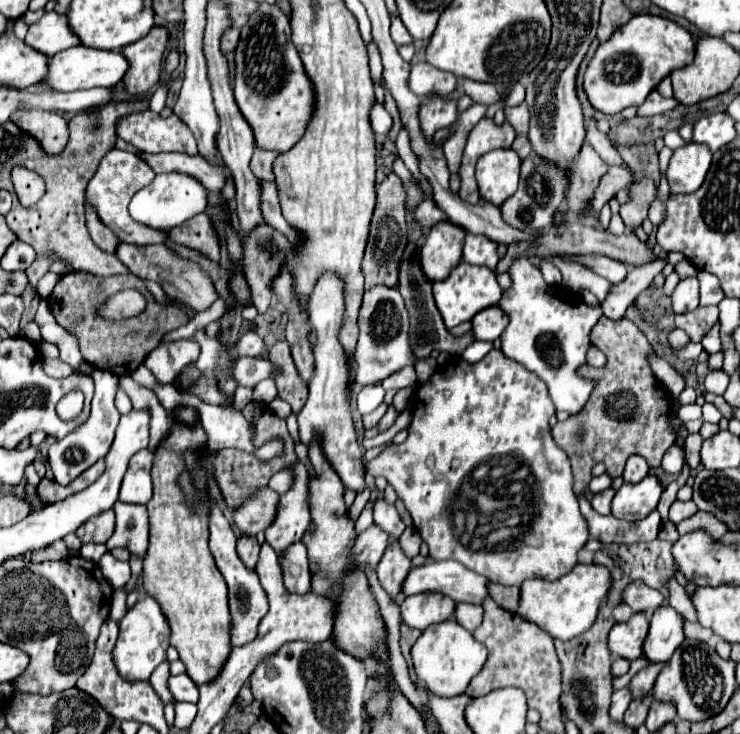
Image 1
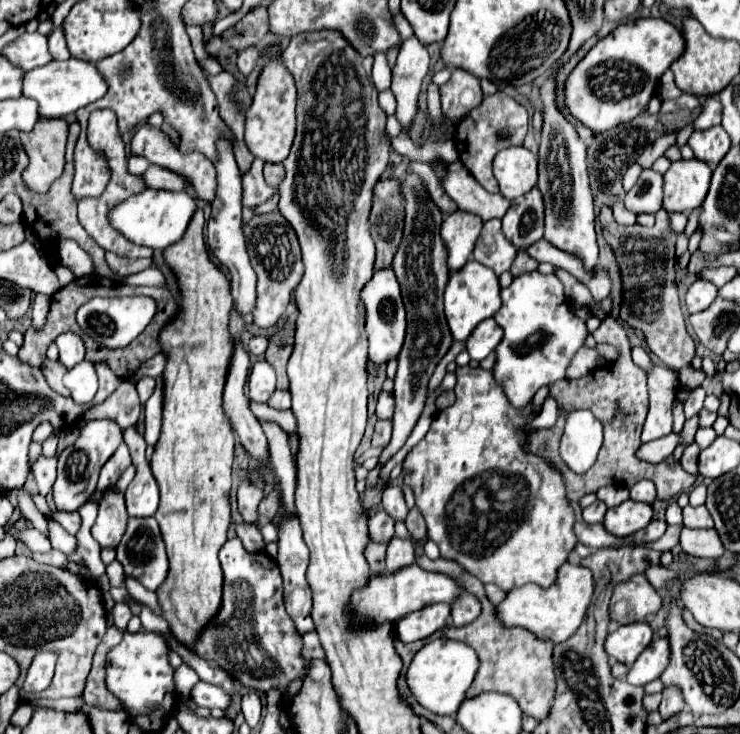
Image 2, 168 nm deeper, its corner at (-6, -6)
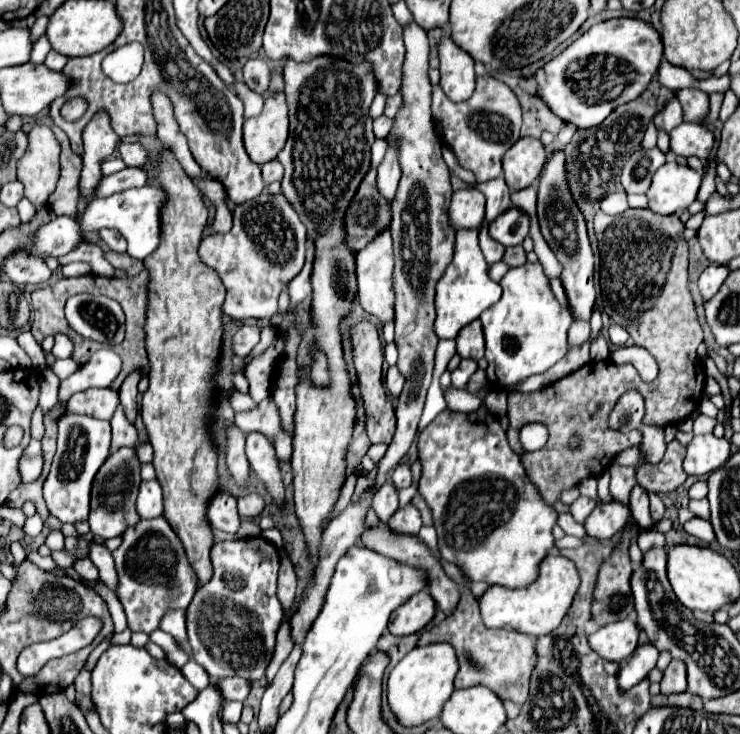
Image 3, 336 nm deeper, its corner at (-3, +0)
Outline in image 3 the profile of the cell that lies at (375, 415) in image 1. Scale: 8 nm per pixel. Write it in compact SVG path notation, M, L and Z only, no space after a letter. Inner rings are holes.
M390 366L388 374L386 374L386 388L390 390L390 394L394 398L398 398L400 392L402 392L402 386L404 386L404 376L400 374L398 366Z

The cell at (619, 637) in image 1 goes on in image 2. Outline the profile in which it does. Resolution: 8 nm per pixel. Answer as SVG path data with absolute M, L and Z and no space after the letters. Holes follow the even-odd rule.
M633 622L609 632L605 640L605 650L615 660L631 666L633 660L651 644L653 630L647 622Z

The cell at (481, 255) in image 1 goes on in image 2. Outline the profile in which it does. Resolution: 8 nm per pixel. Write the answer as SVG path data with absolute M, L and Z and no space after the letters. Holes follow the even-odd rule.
M489 220L483 224L481 236L473 250L473 258L479 264L491 268L497 276L501 276L510 270L516 254L517 248L505 238L501 230L501 220Z

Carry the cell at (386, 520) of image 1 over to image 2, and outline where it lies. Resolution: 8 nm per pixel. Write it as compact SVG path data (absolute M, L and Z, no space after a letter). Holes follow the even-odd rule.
M387 486L385 492L383 492L383 498L381 498L381 504L385 508L385 512L395 520L405 520L407 518L407 506L405 506L405 500L403 500L403 492L401 488L397 486Z

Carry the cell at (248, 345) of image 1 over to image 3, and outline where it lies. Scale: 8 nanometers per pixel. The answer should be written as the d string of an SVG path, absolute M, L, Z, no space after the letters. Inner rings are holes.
M240 326L238 332L232 336L232 350L236 356L246 356L260 340L258 326Z

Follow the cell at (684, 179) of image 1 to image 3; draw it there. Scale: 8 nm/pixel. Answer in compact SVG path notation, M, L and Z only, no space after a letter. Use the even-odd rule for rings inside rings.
M668 160L652 178L652 184L646 192L648 208L656 214L680 214L684 212L698 194L702 176L692 168Z

